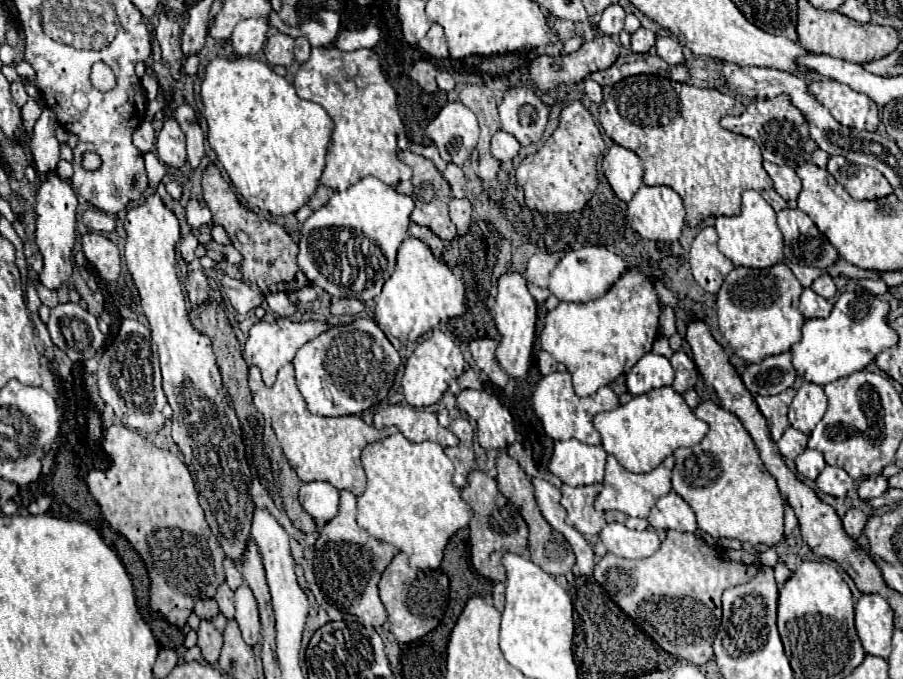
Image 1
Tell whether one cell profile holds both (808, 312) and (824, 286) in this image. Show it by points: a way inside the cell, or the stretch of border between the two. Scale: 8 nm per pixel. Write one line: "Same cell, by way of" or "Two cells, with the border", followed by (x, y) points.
Two cells, with the border (810, 288), (815, 293), (817, 293), (817, 295), (820, 295), (821, 297), (824, 297), (825, 299), (828, 299), (830, 301), (833, 301)

